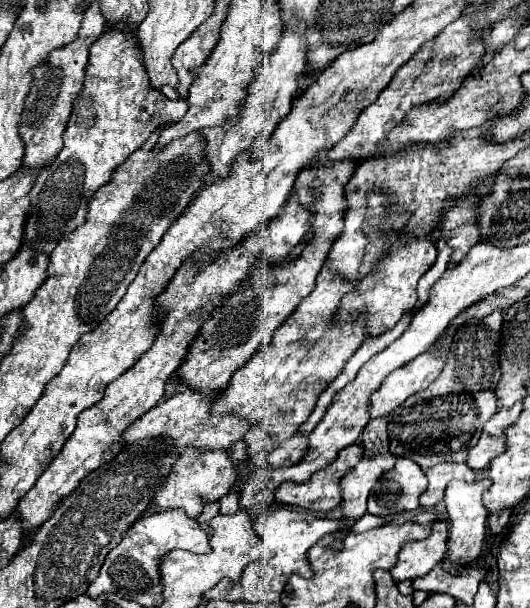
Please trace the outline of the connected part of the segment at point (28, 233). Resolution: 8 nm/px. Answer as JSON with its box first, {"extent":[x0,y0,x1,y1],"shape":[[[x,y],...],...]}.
{"extent":[22,27,188,255],"shape":[[[116,27],[106,29],[100,35],[100,39],[90,47],[90,63],[86,67],[86,79],[84,79],[84,89],[80,97],[92,99],[92,107],[90,109],[80,109],[78,105],[74,107],[68,127],[64,131],[64,147],[58,153],[58,159],[54,159],[54,163],[50,163],[48,167],[42,167],[28,195],[30,213],[26,215],[26,221],[24,221],[22,245],[34,251],[42,251],[46,255],[54,251],[60,239],[68,237],[76,227],[80,227],[86,221],[90,199],[100,187],[108,185],[114,169],[122,165],[136,151],[136,147],[140,147],[149,138],[153,130],[160,125],[177,121],[188,110],[186,99],[175,102],[165,98],[159,91],[148,87],[144,51],[138,43],[138,37],[126,31],[118,31]]]}

